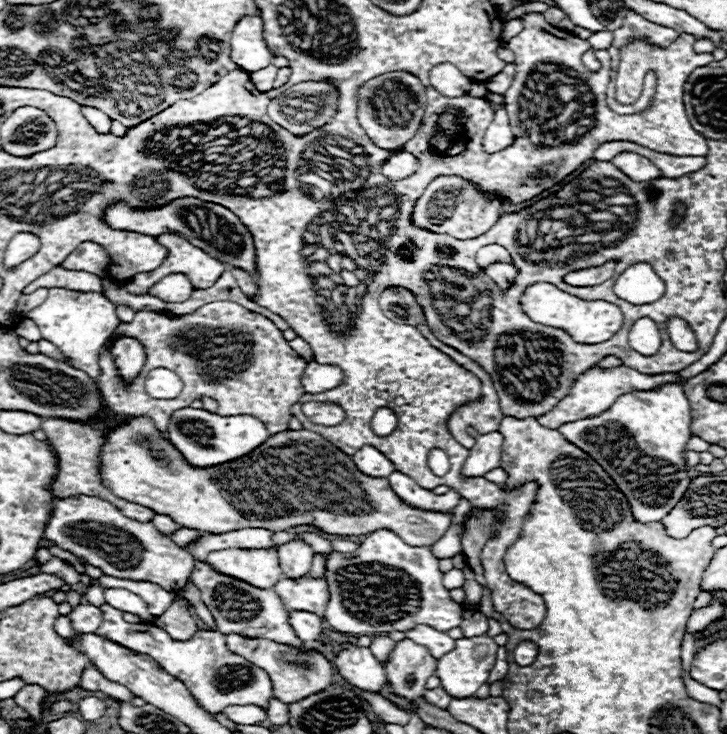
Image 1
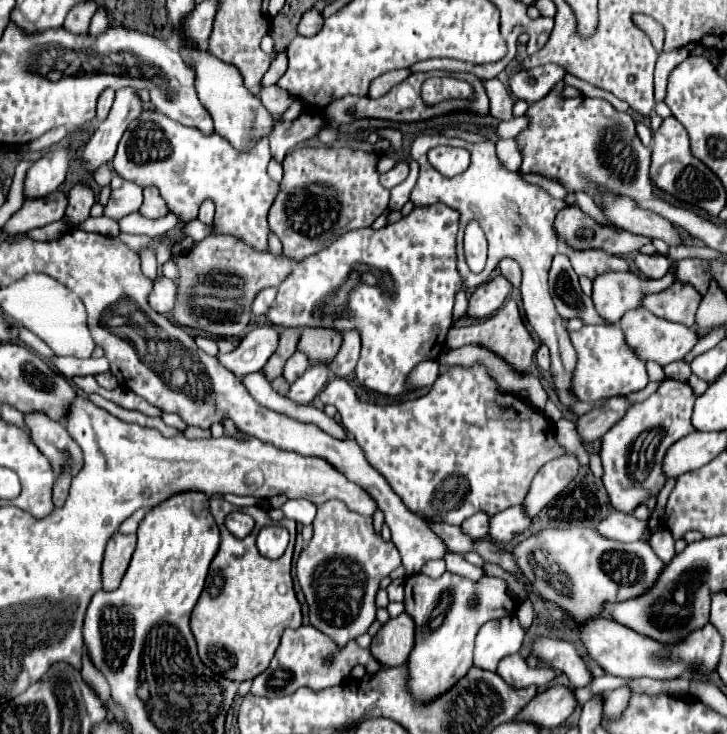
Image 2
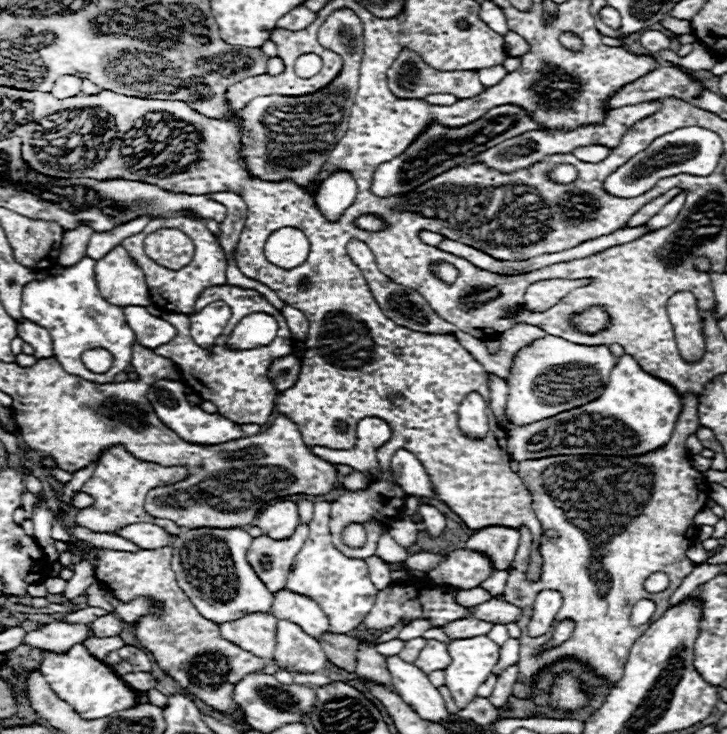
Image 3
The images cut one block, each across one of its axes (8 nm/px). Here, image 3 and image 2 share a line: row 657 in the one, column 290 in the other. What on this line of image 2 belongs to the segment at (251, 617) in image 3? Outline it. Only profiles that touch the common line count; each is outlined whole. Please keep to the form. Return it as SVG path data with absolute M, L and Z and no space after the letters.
M208 236L202 242L198 242L190 254L178 258L180 268L180 280L178 280L178 298L174 306L174 320L176 324L206 330L216 336L238 336L244 332L244 328L250 322L250 306L258 290L266 286L280 286L280 282L290 274L294 268L294 260L286 258L286 254L274 256L270 250L254 250L252 246L246 246L246 242L238 242L234 236Z

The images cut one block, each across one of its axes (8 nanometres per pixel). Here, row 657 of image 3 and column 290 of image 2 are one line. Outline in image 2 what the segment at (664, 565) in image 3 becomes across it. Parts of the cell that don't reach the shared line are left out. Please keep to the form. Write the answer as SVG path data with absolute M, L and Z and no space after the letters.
M210 498L208 500L208 508L210 514L214 516L214 520L218 522L222 536L220 536L220 548L210 564L208 576L206 576L206 586L202 590L202 596L192 612L192 634L198 642L198 654L200 660L218 676L226 676L228 680L234 682L244 682L244 680L252 680L256 678L260 672L264 672L280 644L280 636L286 628L298 628L302 626L302 608L300 602L296 598L294 592L294 582L292 582L292 552L294 552L294 538L296 538L296 522L294 520L280 520L280 526L286 526L290 532L290 546L286 550L286 554L280 560L268 560L258 552L256 546L256 536L260 532L260 528L270 526L272 520L268 518L268 510L262 506L250 506L246 508L246 514L250 514L256 520L254 530L250 532L250 536L246 536L244 540L236 540L226 528L224 528L224 518L228 512L234 512L236 506L232 506L226 500L220 498Z

